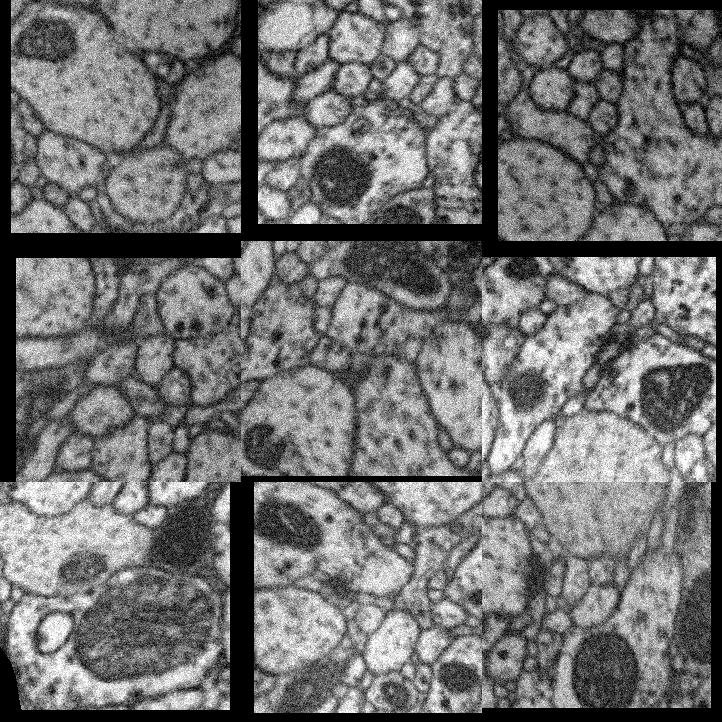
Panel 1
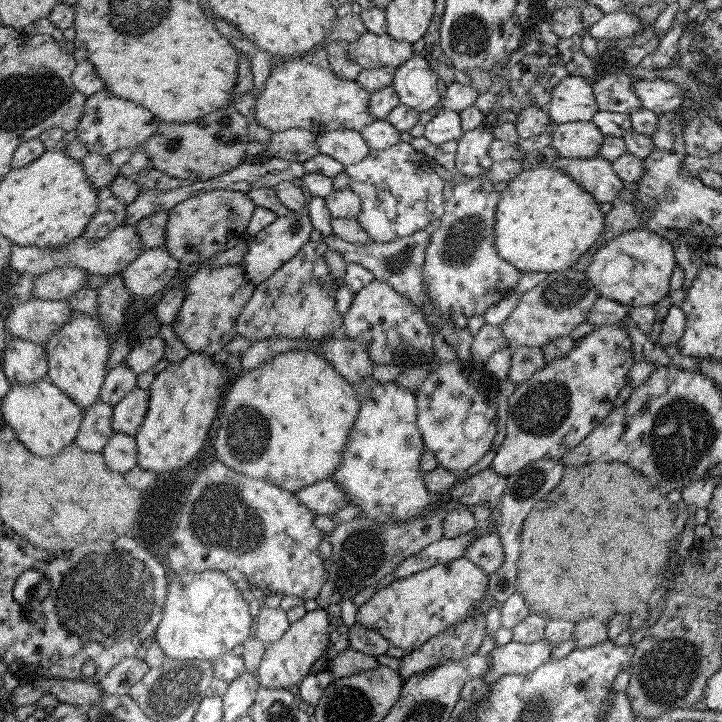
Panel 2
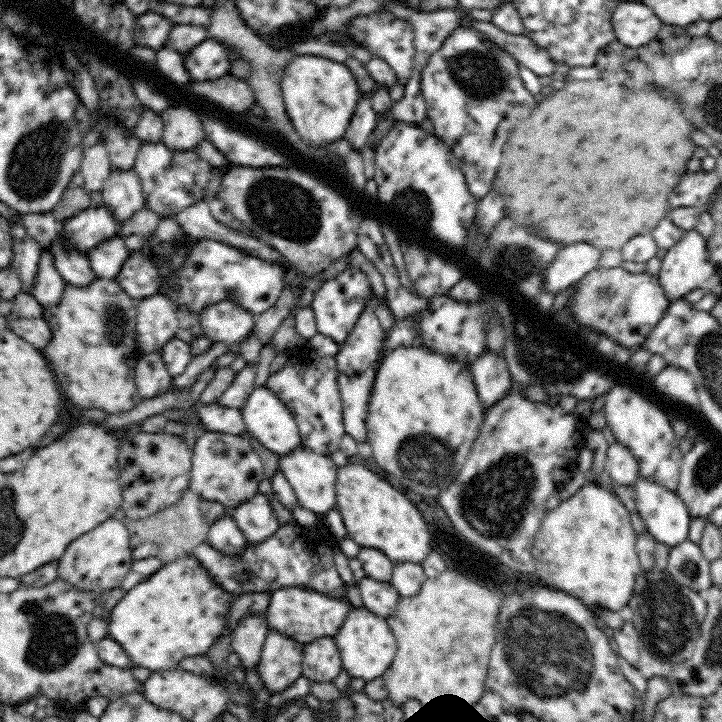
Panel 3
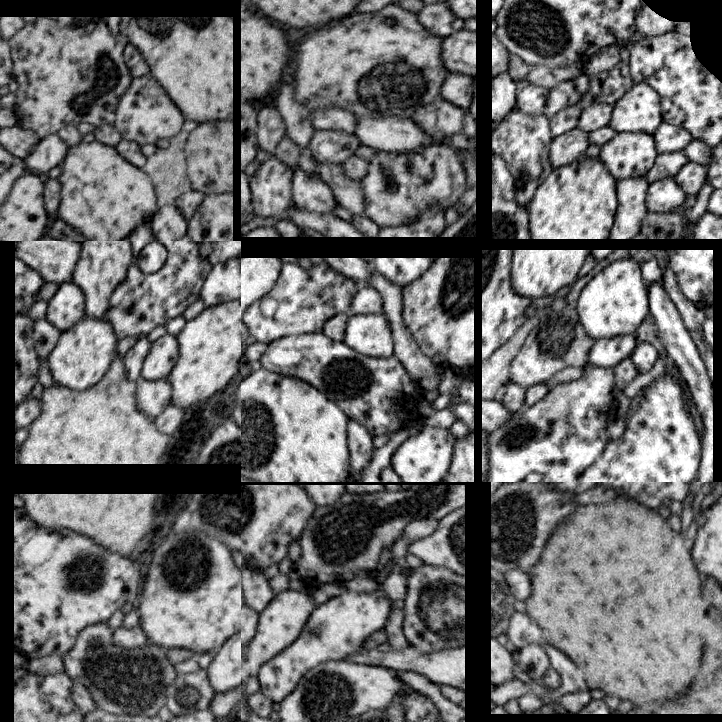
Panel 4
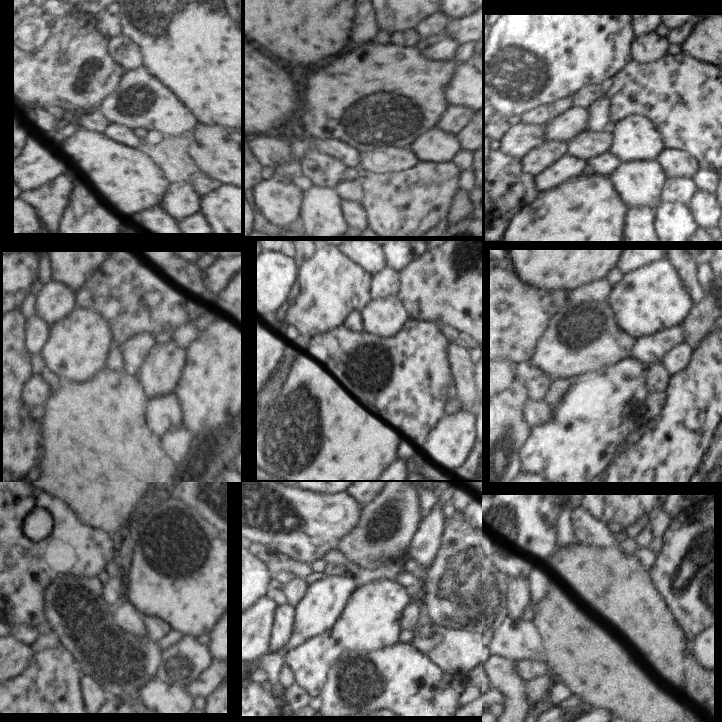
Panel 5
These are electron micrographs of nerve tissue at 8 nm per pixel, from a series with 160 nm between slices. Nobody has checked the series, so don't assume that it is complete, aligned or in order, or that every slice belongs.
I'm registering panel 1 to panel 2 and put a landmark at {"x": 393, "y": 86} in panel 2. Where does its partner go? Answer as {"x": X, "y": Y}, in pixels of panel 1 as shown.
{"x": 341, "y": 49}

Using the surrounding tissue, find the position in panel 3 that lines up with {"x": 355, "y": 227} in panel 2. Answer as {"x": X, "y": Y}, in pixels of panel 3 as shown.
{"x": 255, "y": 326}

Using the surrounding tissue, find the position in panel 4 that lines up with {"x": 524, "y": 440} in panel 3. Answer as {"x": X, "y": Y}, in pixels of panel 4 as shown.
{"x": 256, "y": 517}

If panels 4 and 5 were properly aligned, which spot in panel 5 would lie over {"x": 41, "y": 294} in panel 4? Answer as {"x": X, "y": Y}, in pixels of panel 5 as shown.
{"x": 23, "y": 283}

